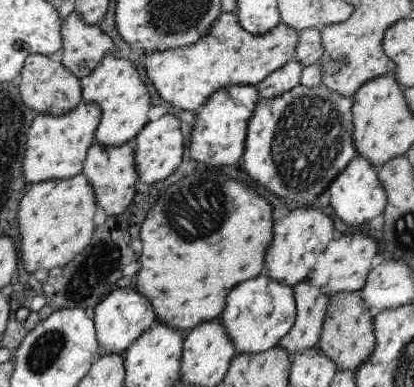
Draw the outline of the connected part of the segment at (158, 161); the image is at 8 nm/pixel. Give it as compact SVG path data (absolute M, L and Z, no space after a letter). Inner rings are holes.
M165 114L154 121L146 122L132 139L133 169L137 171L139 181L154 183L168 177L168 173L172 175L172 171L180 165L180 157L184 153L182 141L184 137L180 131L180 120L173 114Z

